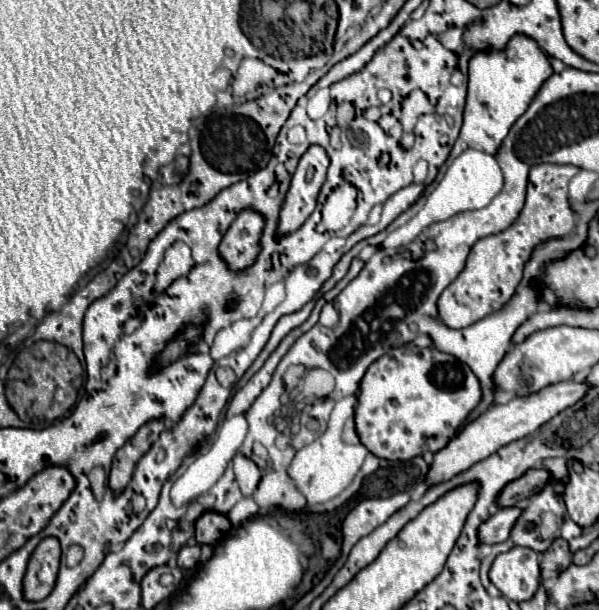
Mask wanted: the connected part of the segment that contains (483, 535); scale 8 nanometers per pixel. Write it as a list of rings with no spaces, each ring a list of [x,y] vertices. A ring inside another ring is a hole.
[[[500,508],[486,522],[478,526],[478,542],[480,544],[496,544],[504,542],[510,536],[510,528],[518,518],[518,508]]]

